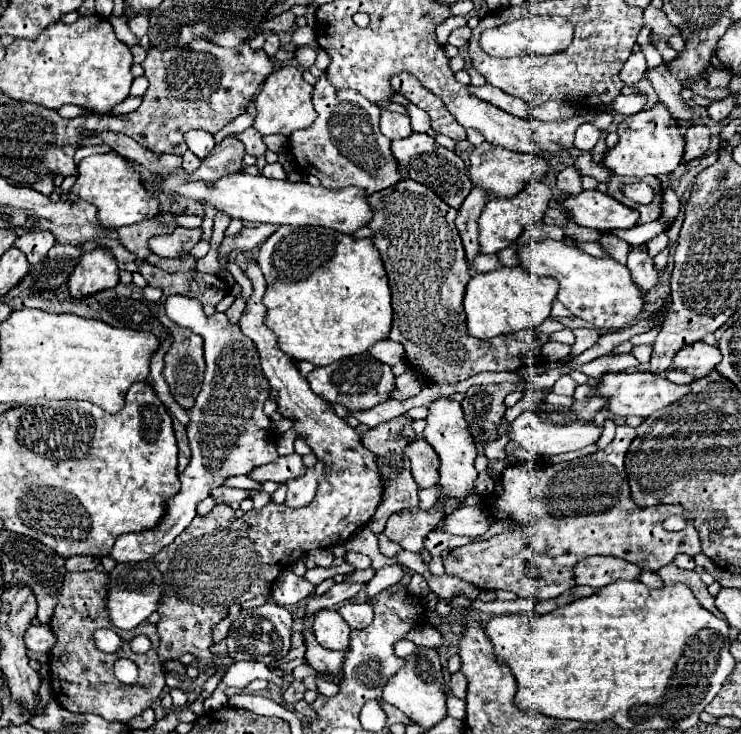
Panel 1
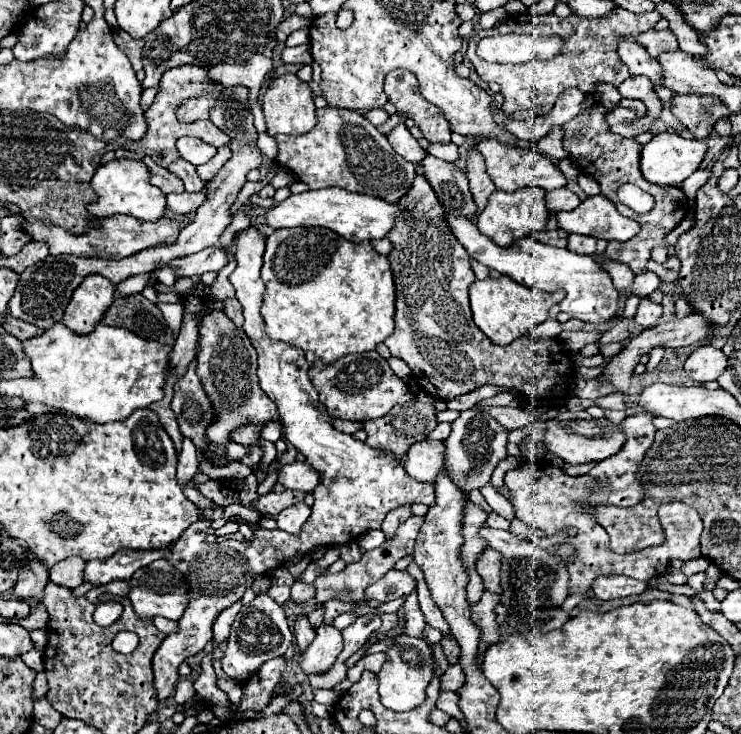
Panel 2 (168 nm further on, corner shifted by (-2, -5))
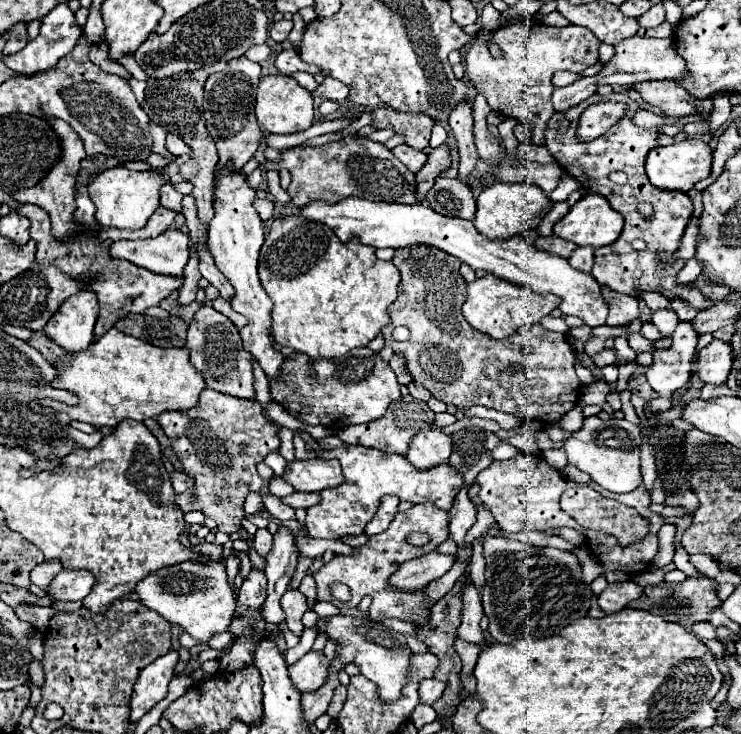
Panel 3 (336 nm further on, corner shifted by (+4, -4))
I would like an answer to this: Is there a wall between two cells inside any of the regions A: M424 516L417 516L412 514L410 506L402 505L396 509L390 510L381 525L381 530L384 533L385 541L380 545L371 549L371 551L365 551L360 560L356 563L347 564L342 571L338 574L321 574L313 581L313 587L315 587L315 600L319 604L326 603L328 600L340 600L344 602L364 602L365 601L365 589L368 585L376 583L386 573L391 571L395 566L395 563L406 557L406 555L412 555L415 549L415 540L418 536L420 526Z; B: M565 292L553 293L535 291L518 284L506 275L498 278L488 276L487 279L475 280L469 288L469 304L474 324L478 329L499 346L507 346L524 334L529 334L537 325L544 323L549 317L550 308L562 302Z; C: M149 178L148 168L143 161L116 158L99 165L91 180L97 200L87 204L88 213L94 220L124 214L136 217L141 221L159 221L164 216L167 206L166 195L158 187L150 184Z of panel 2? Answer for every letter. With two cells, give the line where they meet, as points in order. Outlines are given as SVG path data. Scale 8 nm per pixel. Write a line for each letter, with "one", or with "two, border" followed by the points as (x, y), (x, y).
A: two, border (413, 514), (397, 527), (396, 532), (391, 537), (385, 539)
B: one
C: one

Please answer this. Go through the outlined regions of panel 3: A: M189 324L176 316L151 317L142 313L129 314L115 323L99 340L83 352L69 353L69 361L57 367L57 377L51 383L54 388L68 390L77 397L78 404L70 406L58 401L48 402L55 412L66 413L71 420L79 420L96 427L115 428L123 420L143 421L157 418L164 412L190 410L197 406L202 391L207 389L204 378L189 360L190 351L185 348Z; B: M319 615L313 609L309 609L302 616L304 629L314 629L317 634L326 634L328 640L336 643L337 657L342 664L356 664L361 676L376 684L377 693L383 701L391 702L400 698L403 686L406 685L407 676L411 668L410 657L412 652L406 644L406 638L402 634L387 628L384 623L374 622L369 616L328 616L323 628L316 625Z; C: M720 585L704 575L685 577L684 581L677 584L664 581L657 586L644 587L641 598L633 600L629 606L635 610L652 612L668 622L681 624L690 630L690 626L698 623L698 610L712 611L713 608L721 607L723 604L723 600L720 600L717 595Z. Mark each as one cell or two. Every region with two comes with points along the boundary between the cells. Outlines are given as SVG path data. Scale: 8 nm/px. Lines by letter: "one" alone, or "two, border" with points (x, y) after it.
A: two, border (115, 327), (159, 347), (184, 347)
B: one
C: one

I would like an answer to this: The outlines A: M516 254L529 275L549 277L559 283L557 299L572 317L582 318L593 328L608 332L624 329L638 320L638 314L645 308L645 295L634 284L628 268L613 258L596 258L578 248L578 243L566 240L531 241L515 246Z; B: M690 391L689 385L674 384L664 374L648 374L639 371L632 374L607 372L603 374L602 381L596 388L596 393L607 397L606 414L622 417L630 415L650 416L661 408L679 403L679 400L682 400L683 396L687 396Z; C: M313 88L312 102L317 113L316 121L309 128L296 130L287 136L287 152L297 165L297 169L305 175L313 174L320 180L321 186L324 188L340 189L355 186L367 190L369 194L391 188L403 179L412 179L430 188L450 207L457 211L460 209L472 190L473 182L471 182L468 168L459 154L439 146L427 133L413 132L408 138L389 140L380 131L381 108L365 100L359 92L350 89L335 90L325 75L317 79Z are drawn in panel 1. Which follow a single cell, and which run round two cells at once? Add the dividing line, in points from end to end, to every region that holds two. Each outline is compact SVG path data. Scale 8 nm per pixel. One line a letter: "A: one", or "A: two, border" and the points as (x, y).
A: one
B: one
C: two, border (391, 141), (391, 152), (397, 163), (399, 174), (403, 178)

